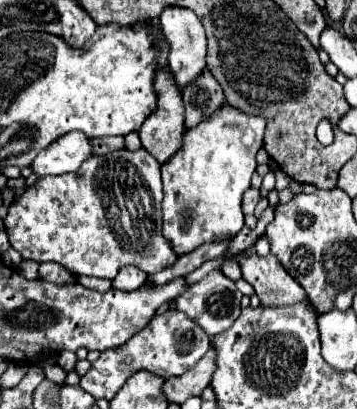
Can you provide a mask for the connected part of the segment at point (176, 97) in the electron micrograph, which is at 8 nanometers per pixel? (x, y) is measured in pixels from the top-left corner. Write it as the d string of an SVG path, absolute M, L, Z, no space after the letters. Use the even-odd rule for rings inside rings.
M160 71L156 75L156 91L158 91L158 107L144 121L138 135L140 135L142 147L158 163L166 163L178 151L178 147L182 145L182 137L184 137L184 105L182 105L182 97L178 93L178 85L176 85L176 81L172 79L172 75L168 71Z

